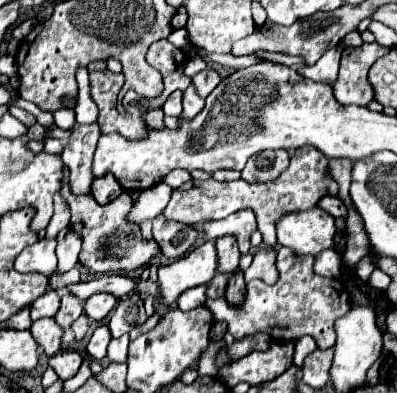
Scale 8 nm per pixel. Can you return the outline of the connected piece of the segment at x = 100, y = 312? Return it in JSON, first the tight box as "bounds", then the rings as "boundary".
{"bounds":[84,294,116,320],"boundary":[[[94,294],[92,298],[86,300],[86,306],[84,306],[84,314],[90,318],[90,320],[104,320],[108,316],[108,312],[114,308],[116,304],[116,298],[112,294]]]}

